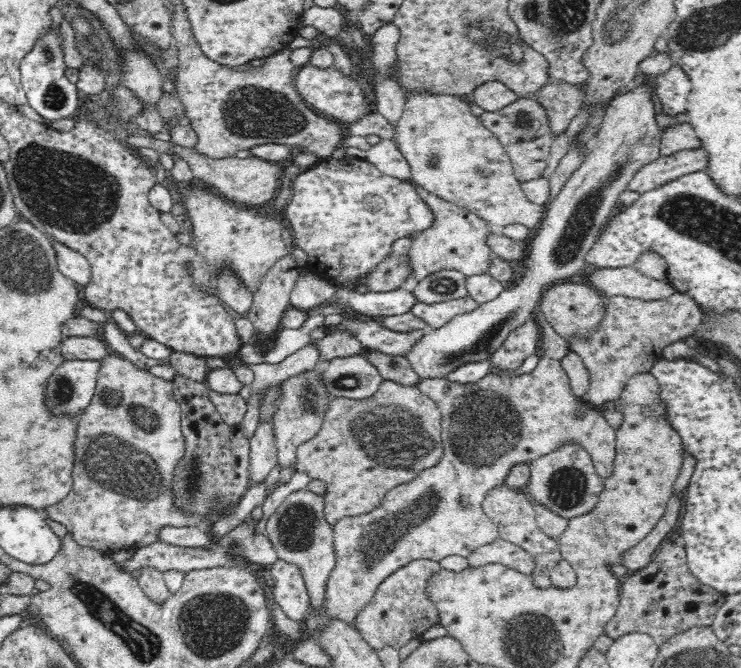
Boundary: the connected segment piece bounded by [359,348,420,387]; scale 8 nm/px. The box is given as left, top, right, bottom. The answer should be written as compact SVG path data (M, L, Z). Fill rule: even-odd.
M362 350L359 354L364 355L379 370L383 380L392 380L398 384L416 386L420 377L412 369L405 355L388 355L380 351Z

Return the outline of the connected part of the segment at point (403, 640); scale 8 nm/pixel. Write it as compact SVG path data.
M414 560L379 584L372 600L356 614L353 622L372 649L394 647L399 651L409 640L420 637L425 629L439 623L438 609L426 595L426 580L440 568L440 563L433 560Z

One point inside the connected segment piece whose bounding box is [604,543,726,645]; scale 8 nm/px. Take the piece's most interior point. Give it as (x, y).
(664, 598)

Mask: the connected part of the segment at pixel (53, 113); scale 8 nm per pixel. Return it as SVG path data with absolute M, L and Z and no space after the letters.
M50 27L43 35L39 36L39 39L36 39L32 50L28 51L20 64L21 85L28 99L27 104L40 115L41 122L45 124L52 124L61 118L68 118L78 108L78 98L81 94L76 84L64 75L67 69L64 57L62 37L58 35L54 27Z

